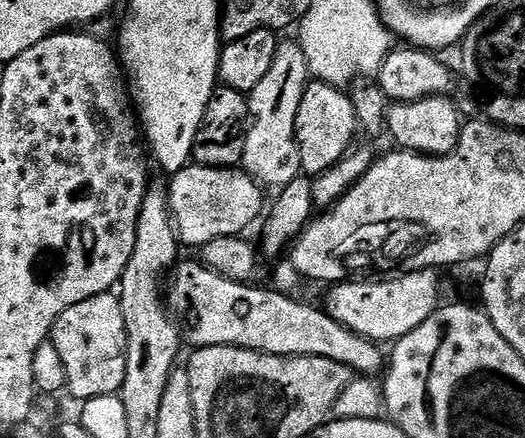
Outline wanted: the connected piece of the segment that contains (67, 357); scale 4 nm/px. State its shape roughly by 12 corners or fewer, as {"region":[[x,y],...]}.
{"region":[[120,298],[62,311],[50,340],[77,402],[119,394],[128,336]]}

